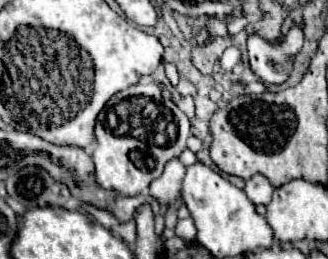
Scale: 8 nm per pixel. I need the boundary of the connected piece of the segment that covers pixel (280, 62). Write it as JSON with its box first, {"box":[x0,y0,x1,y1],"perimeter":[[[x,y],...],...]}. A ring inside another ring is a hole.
{"box":[247,26,305,84],"perimeter":[[[295,26],[289,30],[289,34],[283,38],[279,46],[271,46],[263,38],[251,36],[247,40],[247,50],[249,50],[249,64],[253,72],[265,84],[285,82],[291,72],[291,58],[295,56],[295,52],[301,50],[303,40],[305,40],[303,30]]]}

